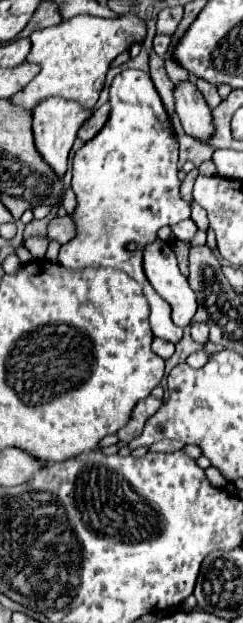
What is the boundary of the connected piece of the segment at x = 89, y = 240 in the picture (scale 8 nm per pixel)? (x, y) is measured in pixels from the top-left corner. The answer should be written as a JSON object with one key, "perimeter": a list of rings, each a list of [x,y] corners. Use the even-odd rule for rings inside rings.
{"perimeter":[[[122,70],[110,88],[110,120],[106,126],[98,132],[96,138],[84,144],[74,156],[74,170],[72,170],[72,190],[76,194],[78,206],[72,218],[76,220],[76,232],[78,236],[64,244],[60,248],[58,262],[66,268],[98,268],[98,266],[110,266],[126,272],[132,276],[142,288],[150,302],[150,326],[154,336],[164,338],[168,342],[178,344],[184,336],[184,328],[178,328],[170,320],[170,306],[164,302],[156,290],[150,286],[148,278],[142,272],[142,250],[146,244],[156,240],[156,232],[162,226],[172,226],[180,220],[190,218],[190,204],[182,200],[180,196],[180,180],[178,180],[178,142],[174,140],[168,124],[166,110],[162,106],[162,100],[148,76],[148,72],[142,70]],[[130,244],[136,244],[138,250],[128,250]]]}

